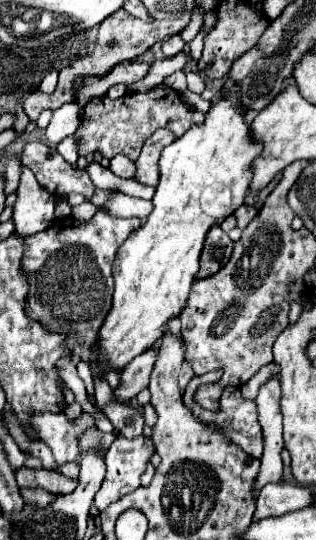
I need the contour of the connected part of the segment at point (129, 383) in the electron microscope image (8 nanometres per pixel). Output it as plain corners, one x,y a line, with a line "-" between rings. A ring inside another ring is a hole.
154,348
154,352
146,350
142,356
136,356
120,372
120,384
114,388
114,400
130,402
132,398
136,398
136,394
140,390
144,390
148,386
150,372
152,372
152,366
156,360
156,352
158,352
158,348

